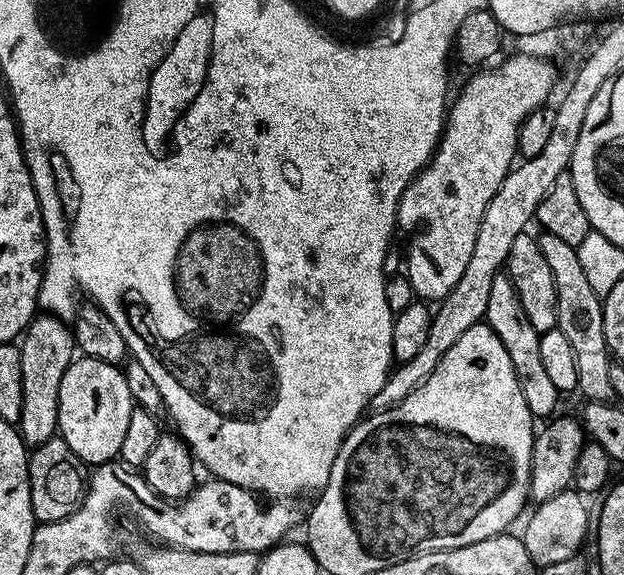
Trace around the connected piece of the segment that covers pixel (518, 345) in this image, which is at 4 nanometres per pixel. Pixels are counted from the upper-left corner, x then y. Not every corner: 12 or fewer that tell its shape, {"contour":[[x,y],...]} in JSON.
{"contour":[[506,272],[493,279],[485,323],[501,339],[532,418],[561,395],[540,334]]}

